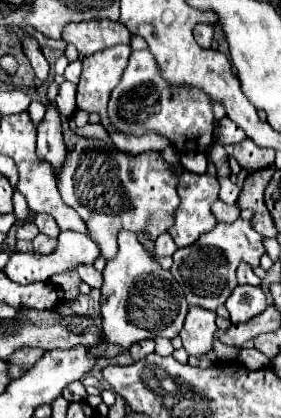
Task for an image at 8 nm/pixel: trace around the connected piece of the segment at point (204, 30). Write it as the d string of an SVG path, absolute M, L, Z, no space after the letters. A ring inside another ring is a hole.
M199 24L195 26L195 40L201 48L211 48L213 40L213 26L211 24Z

